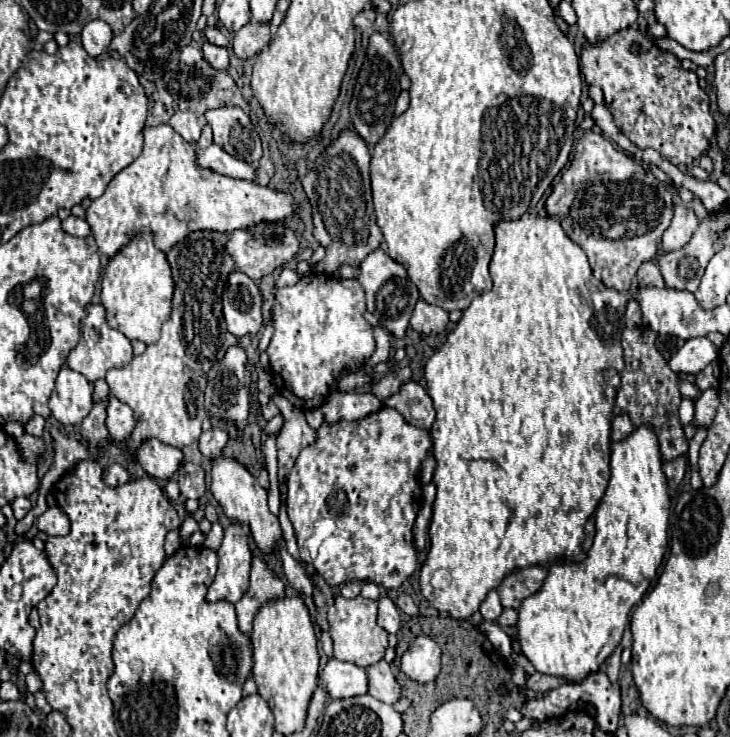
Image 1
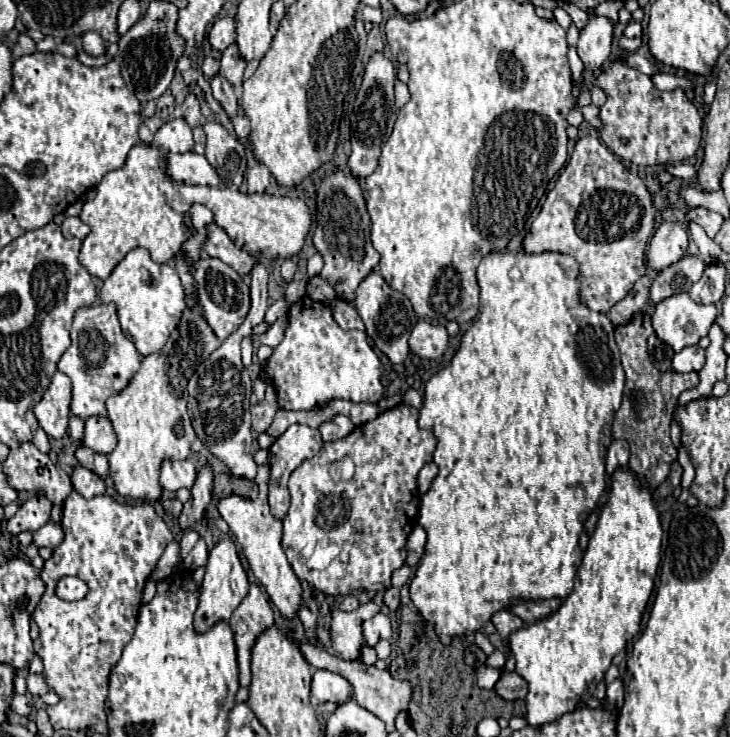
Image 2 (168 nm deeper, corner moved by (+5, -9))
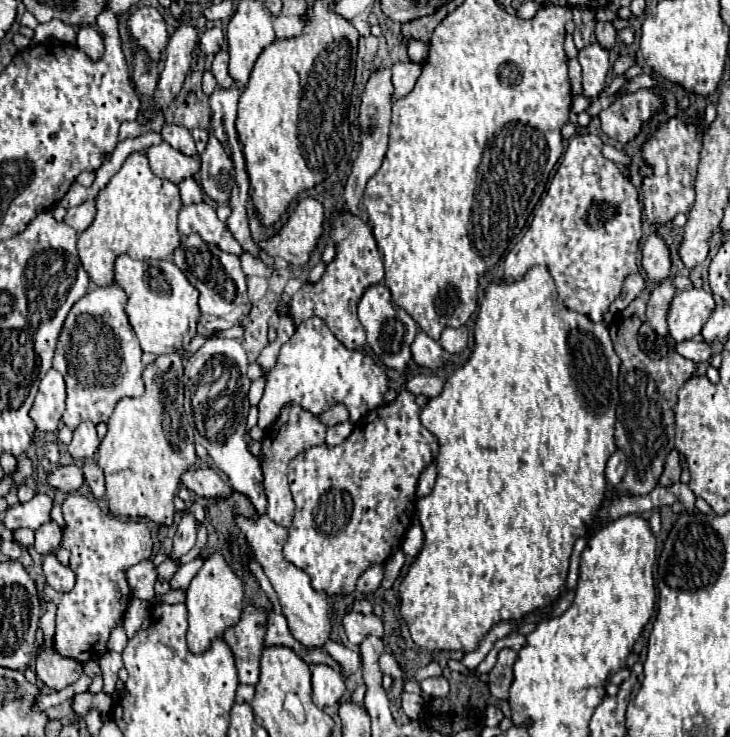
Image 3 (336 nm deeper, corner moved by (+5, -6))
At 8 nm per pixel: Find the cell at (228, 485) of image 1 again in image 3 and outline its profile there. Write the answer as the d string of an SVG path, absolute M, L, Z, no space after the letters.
M264 513L264 515L258 515L258 519L252 519L252 517L244 517L244 515L236 515L236 525L240 529L240 533L246 537L246 543L252 551L252 555L256 557L256 561L262 565L266 577L270 579L276 595L278 595L278 601L282 605L282 613L284 617L288 619L288 627L290 627L290 633L304 645L308 647L320 647L324 645L324 641L330 637L330 623L328 623L328 601L322 593L314 591L312 585L310 585L310 577L294 567L292 563L288 563L282 555L282 545L286 541L286 535L288 531L280 525L276 525L274 521L270 521L270 517Z

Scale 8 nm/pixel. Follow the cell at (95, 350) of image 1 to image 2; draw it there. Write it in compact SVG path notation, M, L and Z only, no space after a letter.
M112 302L92 304L82 310L76 310L70 328L70 338L72 344L58 362L58 370L72 380L70 412L72 416L78 416L82 420L90 416L106 416L104 402L110 396L120 394L130 384L130 378L134 378L134 374L138 372L140 354L126 338L126 334L122 334L116 306Z

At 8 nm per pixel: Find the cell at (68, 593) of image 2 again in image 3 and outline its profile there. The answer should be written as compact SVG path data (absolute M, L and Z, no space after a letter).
M48 553L44 555L42 559L42 569L44 569L44 575L46 575L46 581L50 587L54 587L56 591L60 593L68 593L72 587L74 587L74 581L76 581L76 575L70 567L62 565L54 553Z

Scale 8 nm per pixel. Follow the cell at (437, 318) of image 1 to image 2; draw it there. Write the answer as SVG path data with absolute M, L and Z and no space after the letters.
M420 320L410 334L410 350L426 360L440 358L448 350L446 328Z

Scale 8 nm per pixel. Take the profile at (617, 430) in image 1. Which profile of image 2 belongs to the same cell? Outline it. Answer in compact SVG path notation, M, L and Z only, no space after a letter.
M614 440L608 448L608 456L606 456L606 472L612 474L618 466L626 466L628 464L628 444L624 440Z

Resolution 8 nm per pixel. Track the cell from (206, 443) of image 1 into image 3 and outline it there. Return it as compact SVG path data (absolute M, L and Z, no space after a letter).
M188 509L182 515L182 521L178 523L176 535L174 535L174 549L172 549L172 557L180 559L180 555L188 553L196 543L196 519L194 513Z

